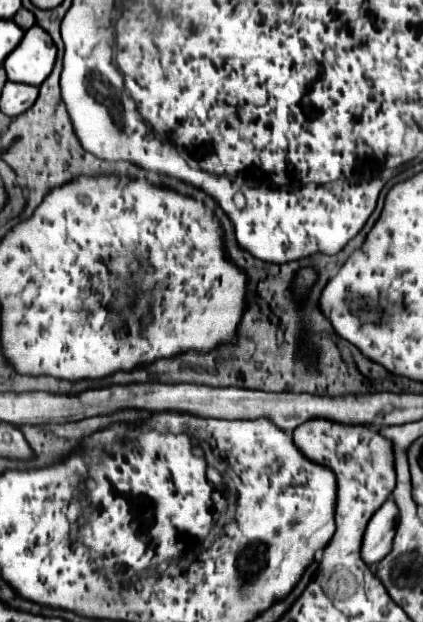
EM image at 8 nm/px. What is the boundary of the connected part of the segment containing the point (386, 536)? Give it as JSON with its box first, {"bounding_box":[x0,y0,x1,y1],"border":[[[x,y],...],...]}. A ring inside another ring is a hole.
{"bounding_box":[362,498,396,566],"border":[[[388,498],[380,510],[370,518],[364,542],[362,542],[362,560],[370,566],[380,562],[392,550],[392,538],[396,530],[396,502]]]}

